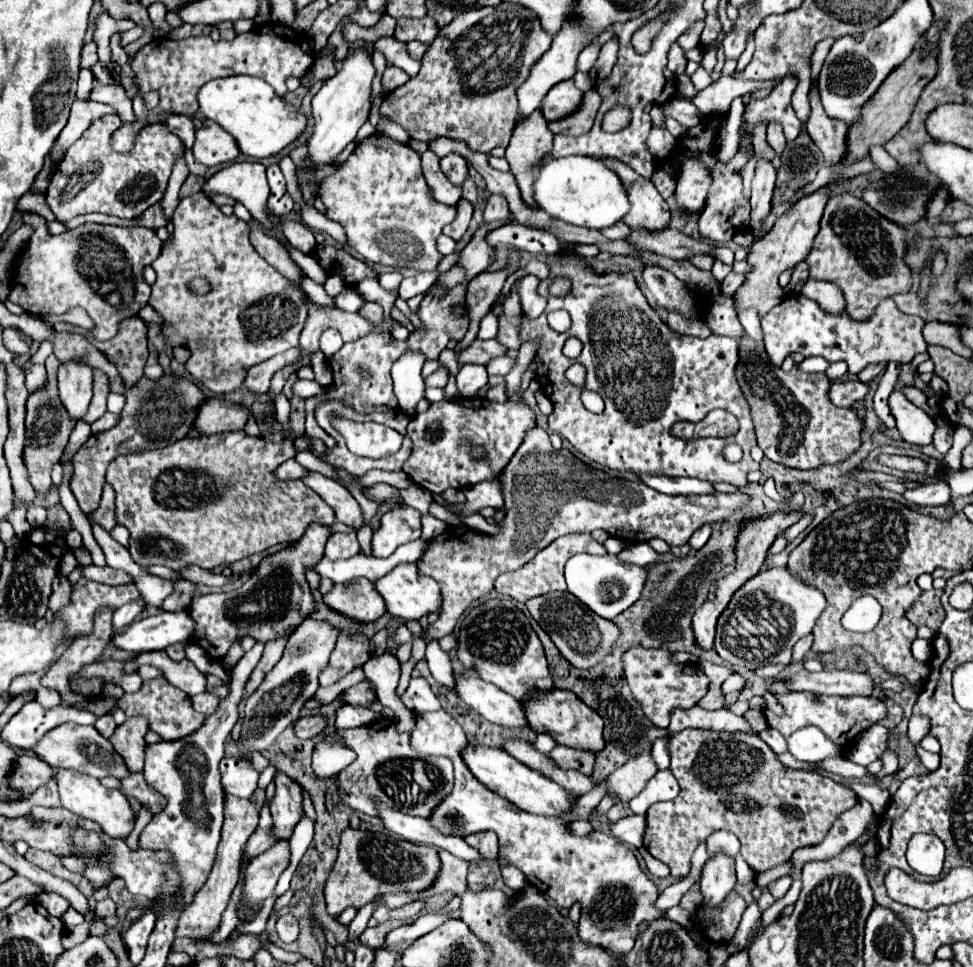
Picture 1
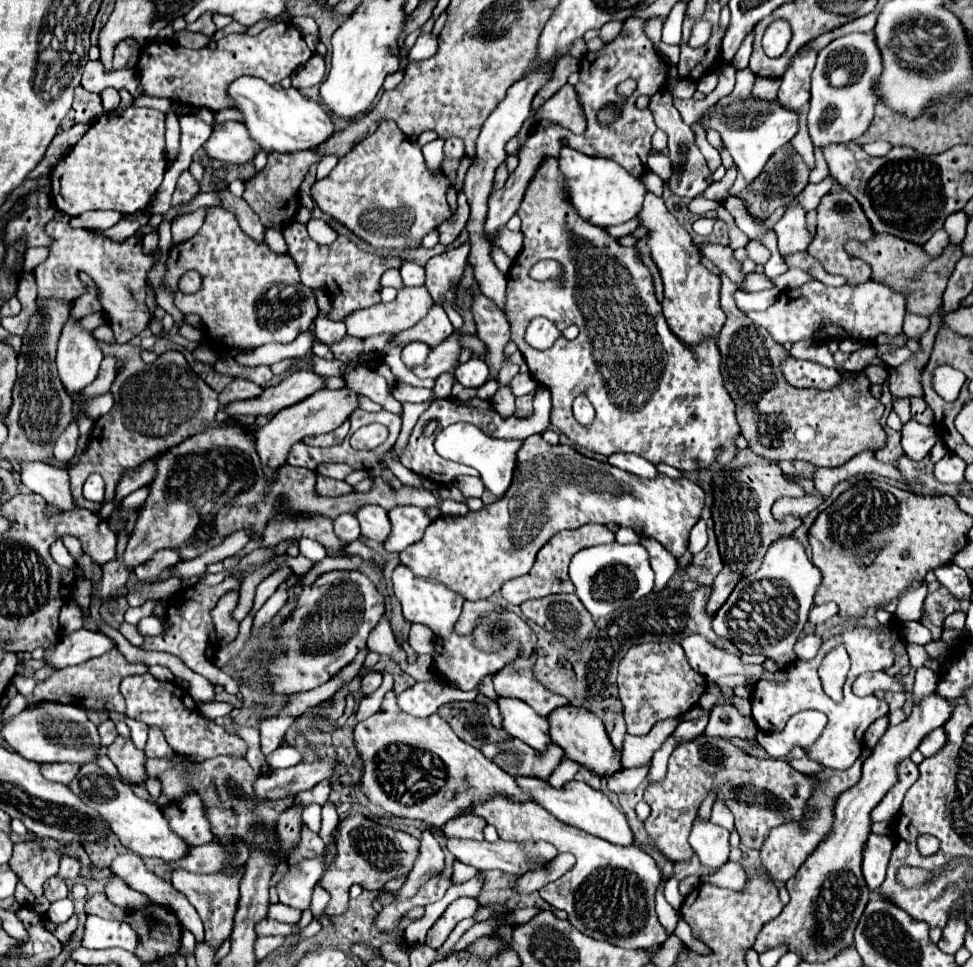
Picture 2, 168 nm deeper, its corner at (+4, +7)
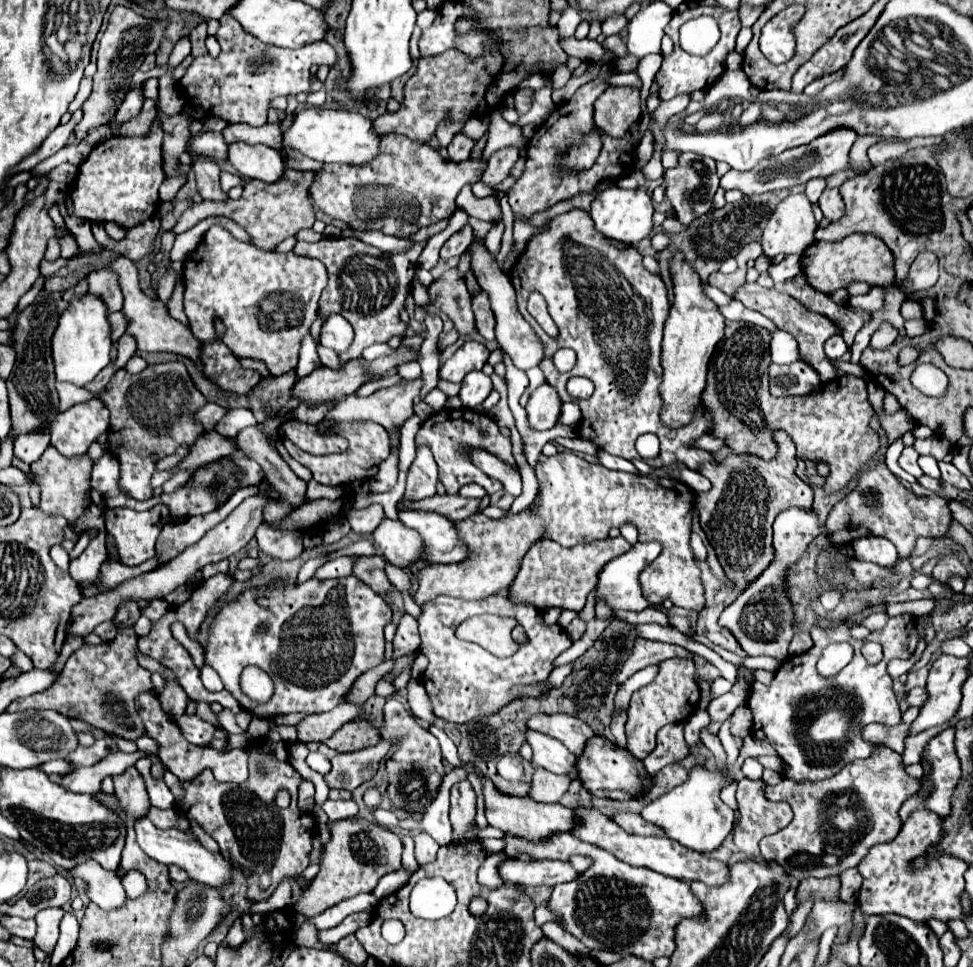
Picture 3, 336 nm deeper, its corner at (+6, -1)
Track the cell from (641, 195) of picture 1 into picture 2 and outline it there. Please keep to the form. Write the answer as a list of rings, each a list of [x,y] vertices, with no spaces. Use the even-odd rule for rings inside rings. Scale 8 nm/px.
[[[650,191],[646,193],[644,205],[640,213],[636,215],[636,219],[640,221],[640,227],[648,231],[646,245],[650,249],[650,257],[656,263],[664,283],[662,309],[664,309],[664,317],[670,331],[676,337],[680,337],[686,345],[696,345],[704,337],[718,335],[726,321],[726,315],[720,309],[720,297],[718,297],[720,279],[708,269],[704,269],[704,265],[700,263],[700,251],[696,249],[688,231],[680,227],[676,217],[666,209],[664,199]]]

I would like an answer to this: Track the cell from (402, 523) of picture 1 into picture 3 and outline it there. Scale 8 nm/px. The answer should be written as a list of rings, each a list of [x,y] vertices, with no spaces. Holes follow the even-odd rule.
[[[402,511],[400,521],[416,529],[426,541],[426,559],[432,563],[460,563],[470,557],[468,545],[458,537],[454,521],[434,511]]]

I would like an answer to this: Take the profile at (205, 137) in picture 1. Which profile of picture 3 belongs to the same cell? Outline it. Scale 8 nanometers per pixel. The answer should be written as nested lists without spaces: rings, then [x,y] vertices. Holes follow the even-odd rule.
[[[232,143],[230,151],[228,151],[228,161],[242,177],[258,179],[264,183],[280,181],[284,169],[286,169],[282,153],[278,153],[266,145]]]

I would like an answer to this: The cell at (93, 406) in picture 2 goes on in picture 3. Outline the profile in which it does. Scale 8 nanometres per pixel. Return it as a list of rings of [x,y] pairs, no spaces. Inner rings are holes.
[[[96,397],[60,413],[52,425],[52,447],[62,455],[84,455],[98,435],[110,427],[110,411]]]

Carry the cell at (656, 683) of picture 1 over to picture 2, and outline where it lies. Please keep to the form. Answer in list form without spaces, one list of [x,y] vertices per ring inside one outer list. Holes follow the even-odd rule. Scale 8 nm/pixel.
[[[645,642],[634,645],[622,657],[618,667],[618,689],[628,733],[646,735],[656,721],[682,717],[692,709],[692,705],[698,705],[698,699],[706,689],[706,681],[688,665],[688,657],[684,657],[680,643]]]

